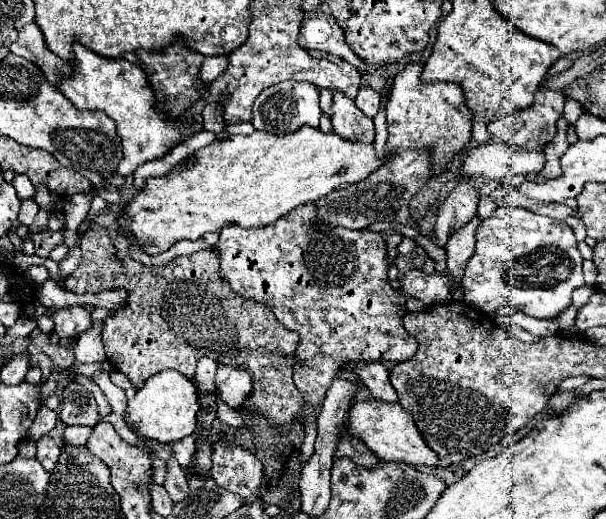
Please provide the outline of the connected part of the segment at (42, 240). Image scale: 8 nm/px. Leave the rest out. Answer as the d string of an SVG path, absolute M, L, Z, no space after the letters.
M43 228L41 232L29 232L27 238L33 240L35 244L35 254L41 258L47 258L49 252L63 242L63 230L51 230L51 228Z

